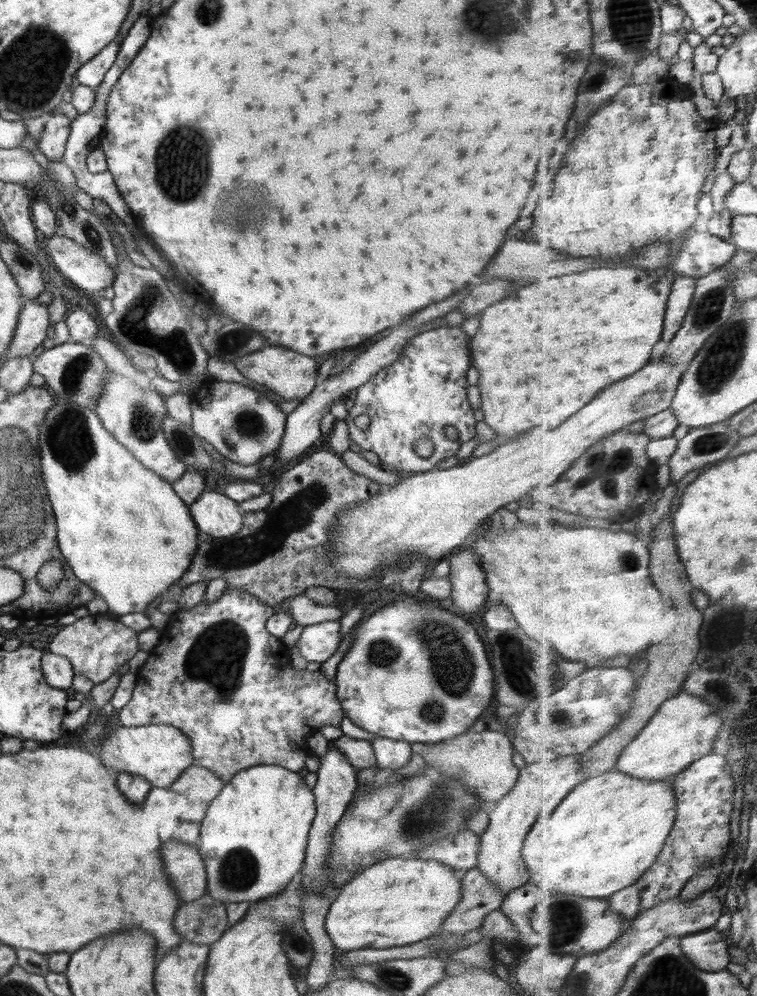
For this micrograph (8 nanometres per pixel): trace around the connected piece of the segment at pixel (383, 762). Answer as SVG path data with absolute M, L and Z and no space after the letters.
M376 736L371 745L377 760L376 765L380 768L400 769L408 764L413 753L408 741Z

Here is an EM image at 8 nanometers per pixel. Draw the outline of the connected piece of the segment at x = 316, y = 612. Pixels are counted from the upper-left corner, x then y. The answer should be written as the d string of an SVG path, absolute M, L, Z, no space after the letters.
M306 595L290 597L288 614L302 627L321 624L327 621L338 621L342 618L342 611L336 606L322 606L310 600Z

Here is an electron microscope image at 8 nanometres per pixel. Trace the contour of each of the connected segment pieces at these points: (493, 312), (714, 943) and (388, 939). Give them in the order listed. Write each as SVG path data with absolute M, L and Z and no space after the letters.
M646 267L634 268L594 268L582 274L570 274L570 276L560 276L554 280L542 280L534 282L530 286L520 288L514 296L508 296L492 306L488 306L482 316L480 316L480 328L474 334L474 338L469 340L469 357L471 366L474 366L480 372L478 388L482 394L482 404L480 408L484 413L484 423L488 424L502 440L502 436L519 436L520 432L526 432L532 426L542 426L542 428L558 428L566 420L570 420L574 414L578 414L586 404L594 400L604 388L640 372L644 366L647 367L652 361L652 352L654 346L663 339L662 334L666 330L667 310L671 302L671 294L675 282L678 279L678 273L674 268L660 267L657 269L647 269Z
M716 928L683 937L682 947L688 958L706 972L727 970L732 963L726 934Z
M389 857L365 867L340 887L340 894L326 916L326 932L340 950L363 948L392 948L414 944L437 934L442 923L460 902L461 873L457 873L436 860L404 859Z

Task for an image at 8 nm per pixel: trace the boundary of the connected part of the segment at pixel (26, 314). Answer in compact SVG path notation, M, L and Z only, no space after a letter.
M28 299L21 307L18 324L10 342L4 360L9 358L33 356L34 349L43 345L47 336L51 335L52 323L46 305L38 299Z

